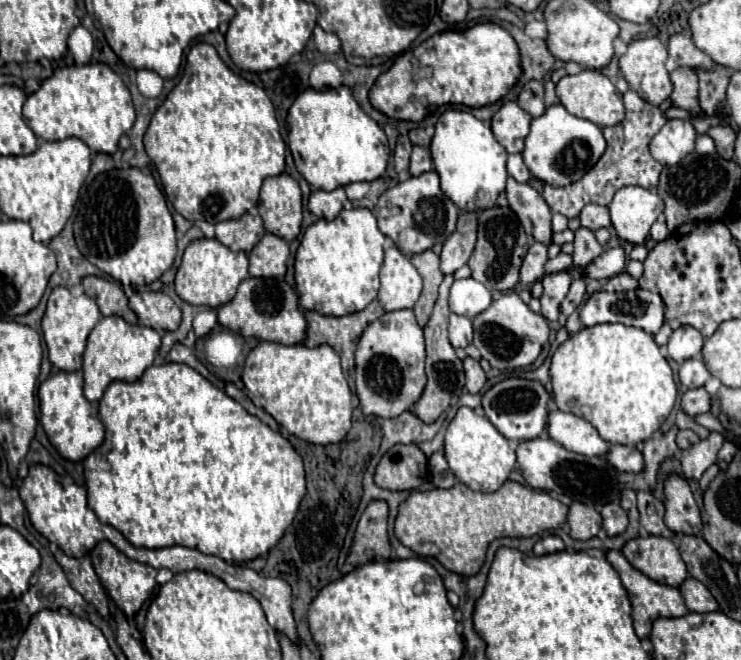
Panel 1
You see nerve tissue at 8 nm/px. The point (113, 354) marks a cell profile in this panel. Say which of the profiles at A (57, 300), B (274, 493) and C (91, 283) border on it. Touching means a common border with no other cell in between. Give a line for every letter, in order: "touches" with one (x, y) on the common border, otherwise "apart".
A: touches (86, 341)
B: touches (124, 381)
C: touches (122, 317)

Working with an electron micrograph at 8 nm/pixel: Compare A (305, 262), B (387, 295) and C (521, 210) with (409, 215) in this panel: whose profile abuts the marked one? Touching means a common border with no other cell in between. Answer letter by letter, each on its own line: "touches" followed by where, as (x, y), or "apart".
A: touches (379, 229)
B: touches (401, 251)
C: apart

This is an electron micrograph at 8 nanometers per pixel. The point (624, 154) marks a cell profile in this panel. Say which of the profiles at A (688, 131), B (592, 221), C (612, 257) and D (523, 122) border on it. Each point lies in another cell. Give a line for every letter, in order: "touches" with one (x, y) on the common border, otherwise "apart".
A: touches (648, 147)
B: touches (594, 203)
C: apart
D: apart

